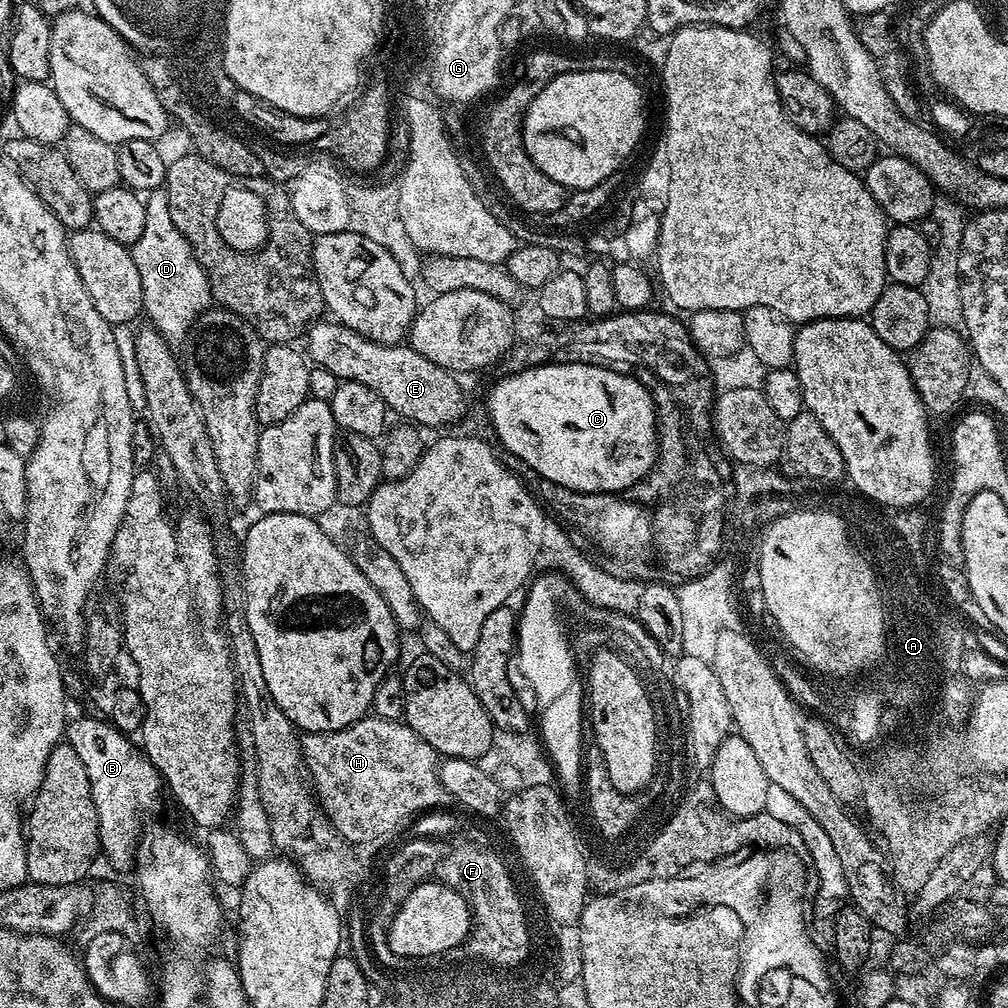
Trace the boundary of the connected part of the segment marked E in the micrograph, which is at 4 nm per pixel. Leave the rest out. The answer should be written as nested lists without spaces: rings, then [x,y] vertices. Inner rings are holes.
[[[332,318],[313,323],[306,333],[306,356],[317,368],[330,370],[340,381],[362,382],[378,393],[393,413],[417,426],[440,428],[452,424],[464,412],[464,392],[448,369],[422,358],[410,346],[375,344]],[[425,424],[425,426],[423,425]]]

